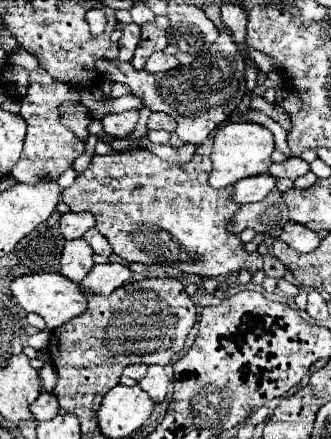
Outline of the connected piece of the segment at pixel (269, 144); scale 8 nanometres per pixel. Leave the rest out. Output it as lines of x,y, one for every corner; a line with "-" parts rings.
226,121
222,127
218,127
218,131
214,135
214,147
212,147
212,155
210,155
214,169
210,173
210,185
220,189
220,187
234,185
236,181
240,181
244,177
266,173
268,167
272,165
272,161
270,161
272,151
274,151
274,137
266,127
262,127
258,123

